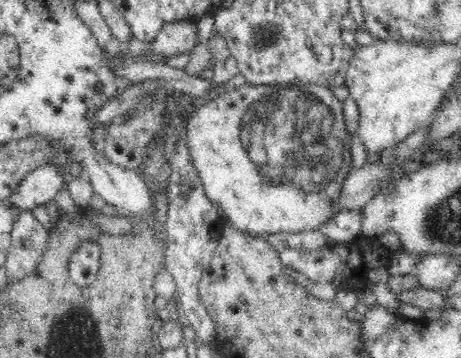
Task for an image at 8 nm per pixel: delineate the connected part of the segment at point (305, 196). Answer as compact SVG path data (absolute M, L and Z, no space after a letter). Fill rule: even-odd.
M245 83L239 88L229 92L223 91L207 100L192 101L185 110L190 112L190 119L188 119L186 136L183 140L189 152L190 165L198 172L205 194L214 205L222 207L222 211L225 213L225 221L251 236L262 237L267 233L269 238L275 237L280 232L298 233L318 230L321 223L333 217L336 214L333 209L339 200L339 191L344 187L344 179L351 172L352 162L351 155L350 161L344 159L342 172L336 176L336 181L330 183L325 190L317 192L306 193L292 185L271 185L266 182L249 158L244 145L241 144L241 122L250 105L263 99L264 95L272 95L272 93L276 93L276 85L265 86Z

